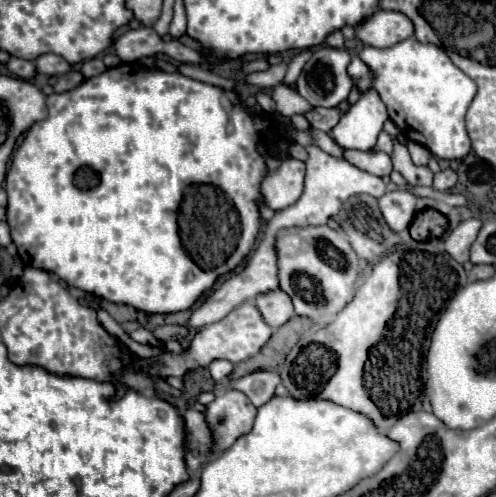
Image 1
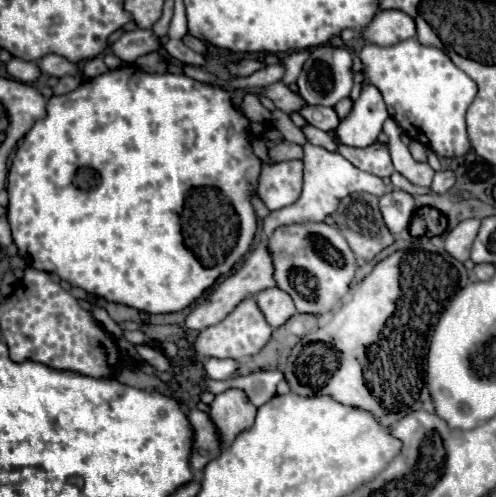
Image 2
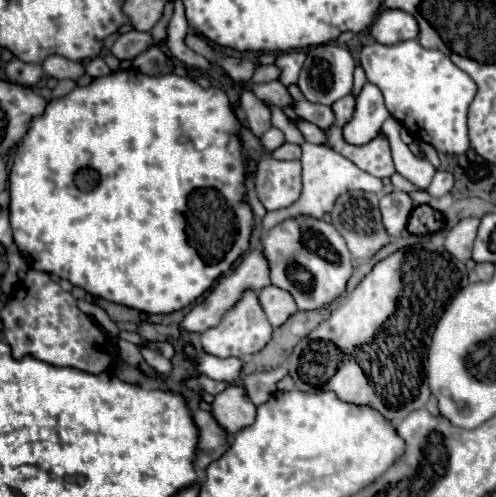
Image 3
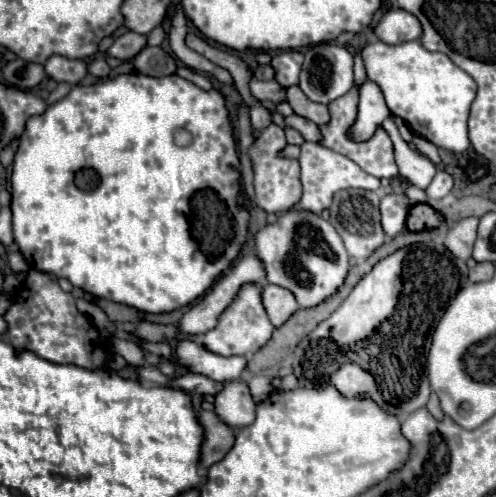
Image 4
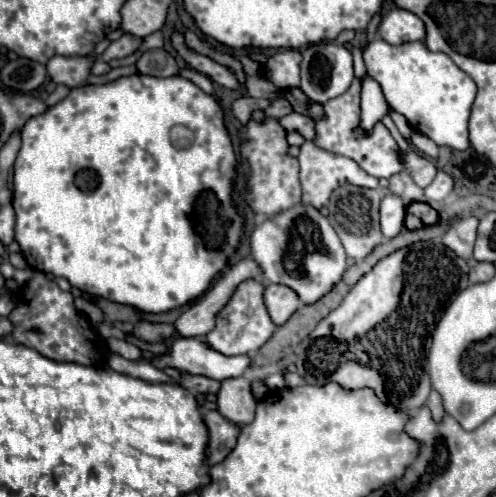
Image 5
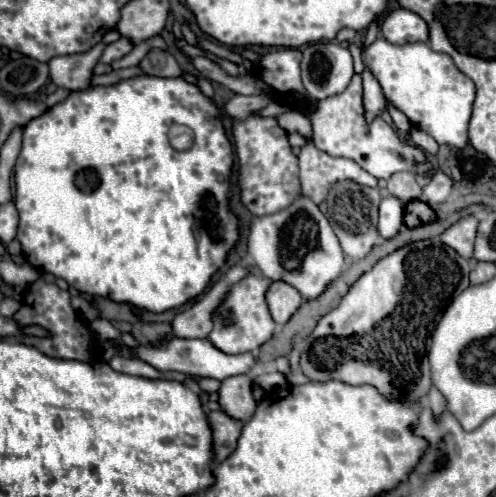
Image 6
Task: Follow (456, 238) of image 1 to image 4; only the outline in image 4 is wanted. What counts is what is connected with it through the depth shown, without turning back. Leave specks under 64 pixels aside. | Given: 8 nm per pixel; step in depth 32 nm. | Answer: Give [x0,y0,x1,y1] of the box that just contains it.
[444,218,478,260]

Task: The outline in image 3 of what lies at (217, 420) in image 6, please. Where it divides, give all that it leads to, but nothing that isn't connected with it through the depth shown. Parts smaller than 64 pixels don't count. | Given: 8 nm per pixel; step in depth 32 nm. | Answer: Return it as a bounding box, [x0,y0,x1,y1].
[194,410,230,468]

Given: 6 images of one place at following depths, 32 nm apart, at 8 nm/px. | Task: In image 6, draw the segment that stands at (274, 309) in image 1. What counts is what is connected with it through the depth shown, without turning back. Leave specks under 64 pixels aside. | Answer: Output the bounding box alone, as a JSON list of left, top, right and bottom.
[266,282,304,324]

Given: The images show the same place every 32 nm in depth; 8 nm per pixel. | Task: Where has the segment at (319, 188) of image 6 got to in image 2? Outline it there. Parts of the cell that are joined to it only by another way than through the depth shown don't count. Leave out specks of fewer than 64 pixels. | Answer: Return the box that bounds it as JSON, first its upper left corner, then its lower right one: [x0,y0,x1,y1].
[264,142,386,236]

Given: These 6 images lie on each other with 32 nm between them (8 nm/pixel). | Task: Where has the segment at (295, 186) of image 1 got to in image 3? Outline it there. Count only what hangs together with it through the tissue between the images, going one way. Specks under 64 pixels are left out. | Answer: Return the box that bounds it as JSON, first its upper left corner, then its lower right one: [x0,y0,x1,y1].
[254,126,300,212]

